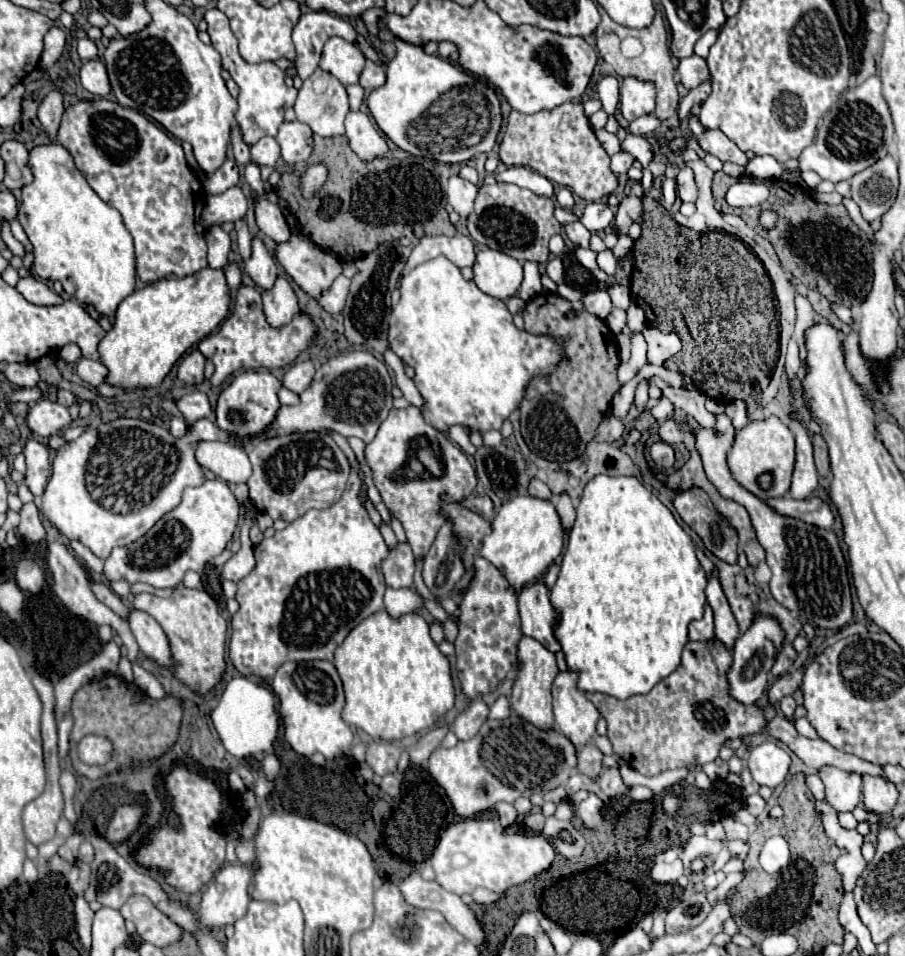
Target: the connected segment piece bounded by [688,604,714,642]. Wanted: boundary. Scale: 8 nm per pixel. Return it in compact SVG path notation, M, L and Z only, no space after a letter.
M706 604L704 618L698 622L692 622L690 628L690 640L712 640L714 638L714 622L712 622L712 608Z

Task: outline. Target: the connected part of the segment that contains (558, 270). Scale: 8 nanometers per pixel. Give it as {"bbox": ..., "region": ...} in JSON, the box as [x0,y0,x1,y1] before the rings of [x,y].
{"bbox":[546,258,564,284],"region":[[[550,258],[550,262],[546,264],[546,274],[548,274],[556,284],[560,284],[560,282],[562,282],[562,274],[564,274],[564,270],[562,270],[562,260],[560,260],[560,258]]]}

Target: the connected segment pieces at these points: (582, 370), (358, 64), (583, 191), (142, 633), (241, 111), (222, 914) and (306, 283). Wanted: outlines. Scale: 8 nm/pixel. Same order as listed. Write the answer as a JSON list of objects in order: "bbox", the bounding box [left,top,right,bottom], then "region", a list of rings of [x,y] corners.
[{"bbox":[520,294,620,462],"region":[[[538,294],[536,298],[532,298],[526,304],[522,318],[524,318],[524,328],[532,334],[550,334],[556,338],[564,338],[564,360],[562,360],[562,364],[548,376],[536,376],[536,380],[532,380],[532,384],[528,386],[526,398],[522,400],[522,406],[520,406],[522,436],[528,444],[528,448],[534,454],[542,456],[544,460],[570,462],[570,460],[578,458],[580,454],[584,454],[586,444],[596,436],[598,424],[602,422],[602,418],[608,412],[612,396],[620,388],[620,382],[616,376],[616,370],[620,364],[618,348],[616,348],[616,336],[606,326],[606,322],[600,320],[598,316],[590,314],[582,302],[572,304],[570,300],[564,300],[558,294]]]},{"bbox":[320,38,364,86],"region":[[[330,38],[324,44],[320,68],[338,78],[344,86],[358,84],[360,72],[364,70],[364,54],[354,42],[342,38]]]},{"bbox":[498,102,618,202],"region":[[[564,102],[554,110],[530,116],[512,110],[498,156],[504,166],[530,166],[534,172],[570,188],[588,202],[602,199],[618,186],[618,176],[610,170],[610,156],[598,142],[580,102]]]},{"bbox":[128,610,174,668],"region":[[[132,610],[132,616],[128,618],[130,630],[138,640],[140,652],[152,660],[154,664],[158,664],[160,668],[174,668],[174,660],[172,660],[172,652],[170,652],[170,644],[168,638],[162,630],[162,626],[148,616],[146,612],[140,610]]]},{"bbox":[204,8,298,146],"region":[[[210,8],[206,10],[204,18],[208,22],[208,34],[212,38],[212,46],[222,54],[222,66],[230,72],[232,80],[240,86],[236,122],[244,132],[244,142],[248,146],[254,146],[264,136],[274,138],[278,132],[278,126],[284,122],[284,111],[294,105],[298,90],[285,84],[284,72],[274,62],[264,62],[264,64],[244,62],[244,58],[238,54],[238,40],[230,30],[230,24],[224,12],[220,12],[218,8]]]},{"bbox":[198,866,252,928],"region":[[[224,866],[202,894],[198,908],[200,922],[206,928],[220,928],[234,924],[248,912],[248,886],[252,880],[252,866]]]},{"bbox":[274,232,342,298],"region":[[[294,232],[286,242],[278,242],[274,256],[286,274],[312,298],[318,298],[342,274],[340,262],[300,232]]]}]

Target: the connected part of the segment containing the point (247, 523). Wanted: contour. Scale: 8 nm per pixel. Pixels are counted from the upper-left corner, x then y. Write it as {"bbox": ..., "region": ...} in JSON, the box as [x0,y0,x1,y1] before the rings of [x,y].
{"bbox":[220,510,256,582],"region":[[[246,510],[246,512],[244,512],[244,524],[242,524],[242,528],[240,528],[240,530],[242,530],[242,534],[240,534],[242,548],[240,548],[236,554],[232,554],[232,558],[224,564],[222,574],[220,574],[224,580],[238,582],[238,580],[242,580],[248,572],[252,572],[252,568],[254,568],[252,542],[250,542],[250,538],[248,538],[248,532],[250,532],[250,526],[252,526],[254,518],[256,518],[256,512],[252,512],[252,510]]]}

